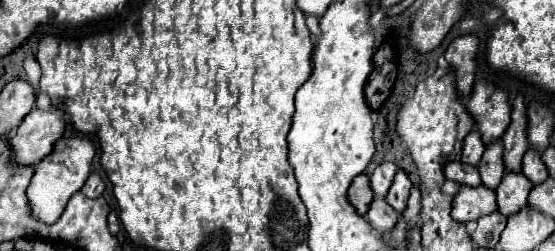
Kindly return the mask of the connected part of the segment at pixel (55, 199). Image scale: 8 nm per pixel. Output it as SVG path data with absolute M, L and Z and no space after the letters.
M78 134L78 136L62 138L62 140L56 142L54 150L48 156L44 156L42 162L36 166L36 172L34 172L32 182L28 186L28 198L30 198L32 214L36 214L36 218L40 218L46 224L56 222L60 218L64 206L68 204L70 196L74 192L78 192L82 186L84 186L82 192L88 198L98 198L104 192L104 180L100 178L100 174L96 174L96 172L90 174L94 154L96 154L96 146L94 146L94 142L92 142L90 136Z

